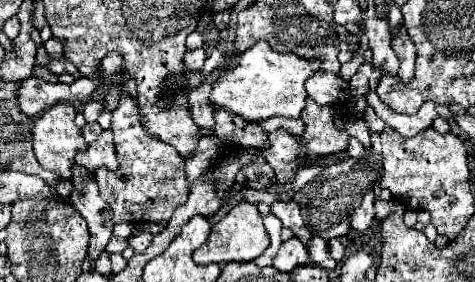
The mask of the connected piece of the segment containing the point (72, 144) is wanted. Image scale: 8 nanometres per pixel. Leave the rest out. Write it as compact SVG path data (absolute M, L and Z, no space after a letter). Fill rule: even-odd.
M57 103L49 111L45 111L41 117L35 119L31 127L33 135L33 151L43 169L59 171L63 179L71 179L71 163L77 153L83 153L87 149L79 127L75 125L75 107L71 103Z

